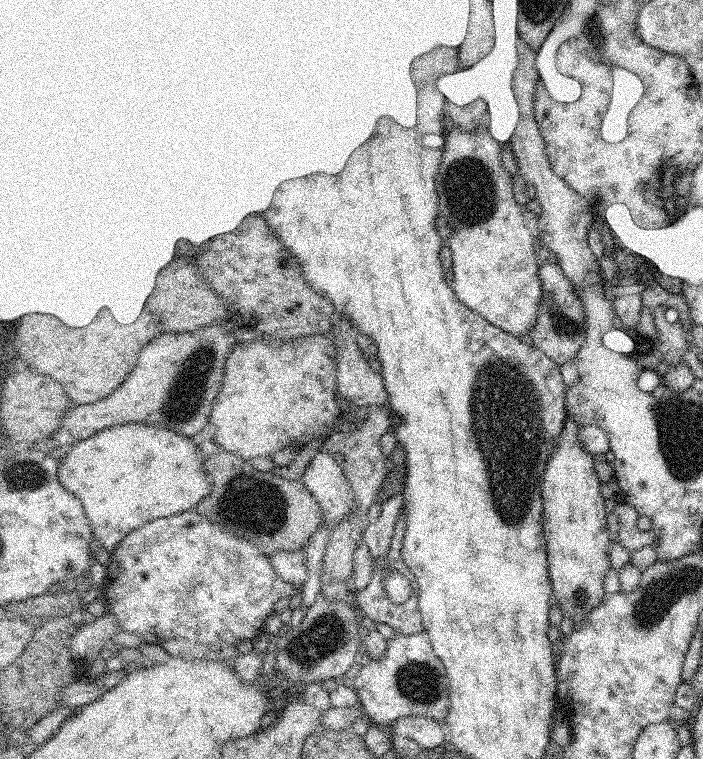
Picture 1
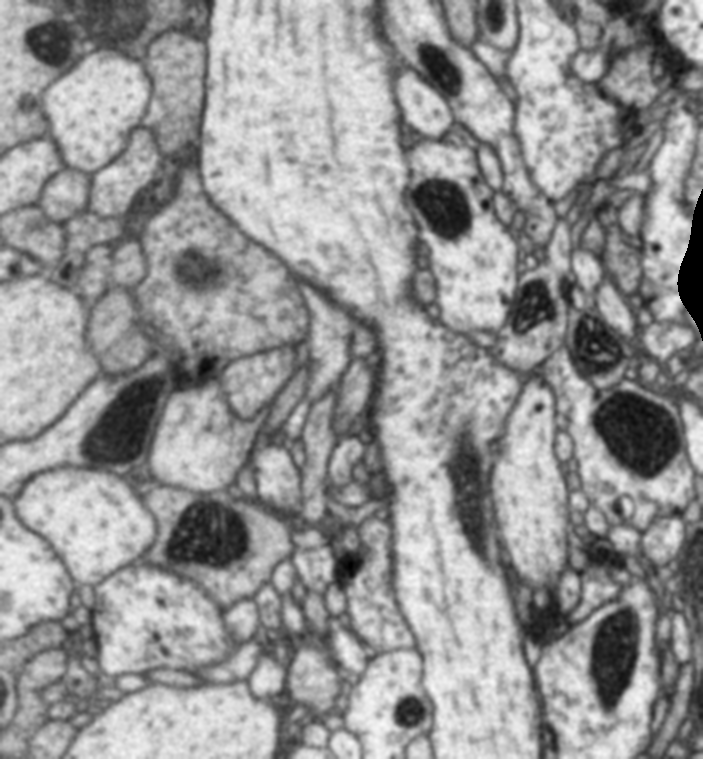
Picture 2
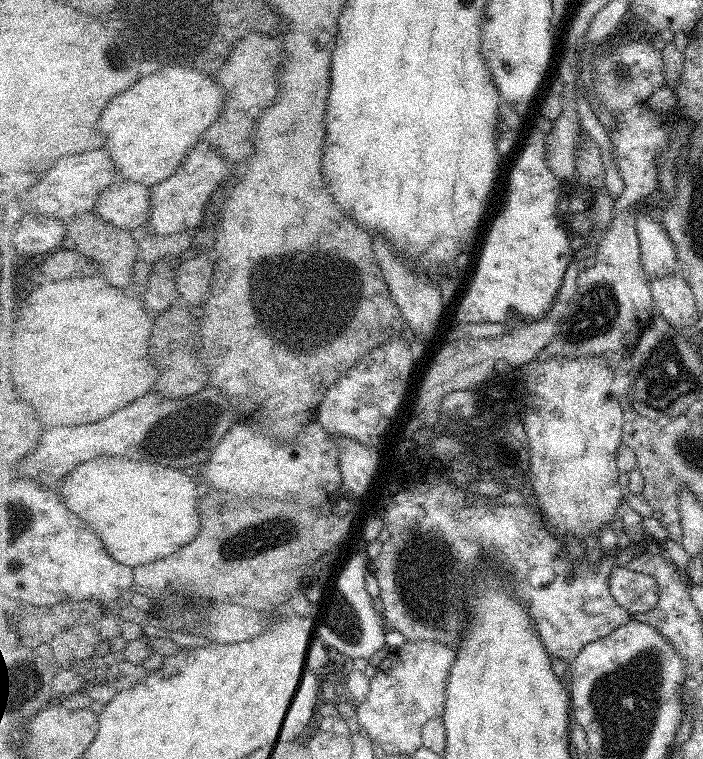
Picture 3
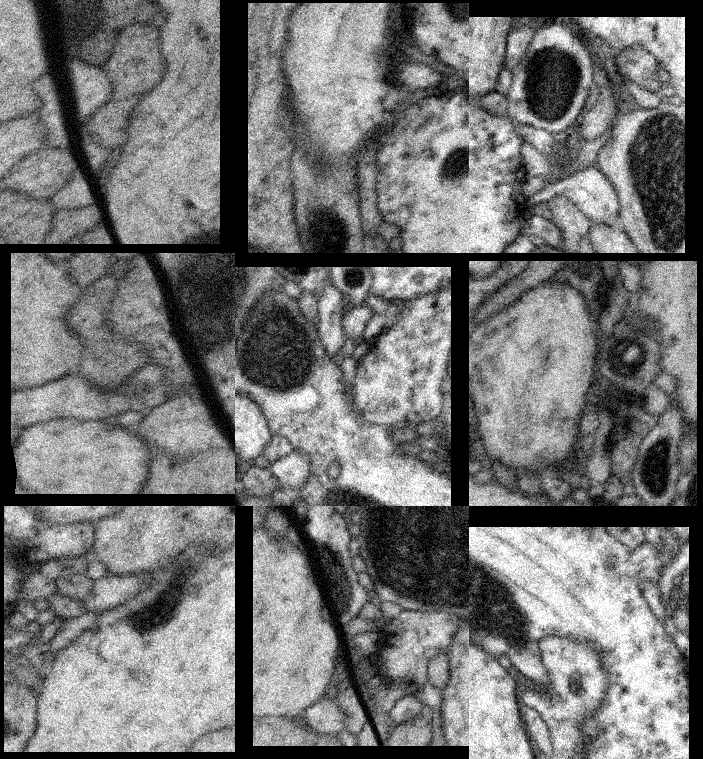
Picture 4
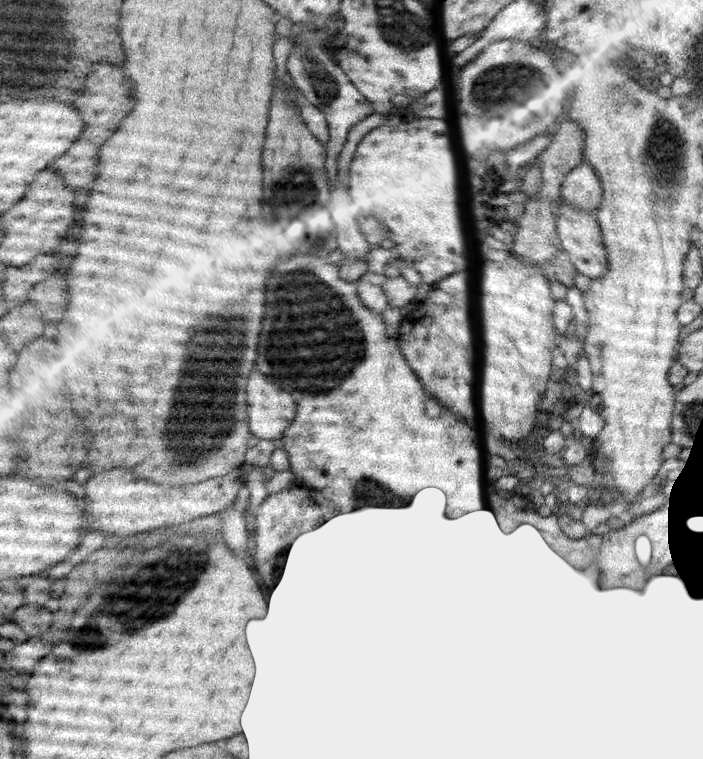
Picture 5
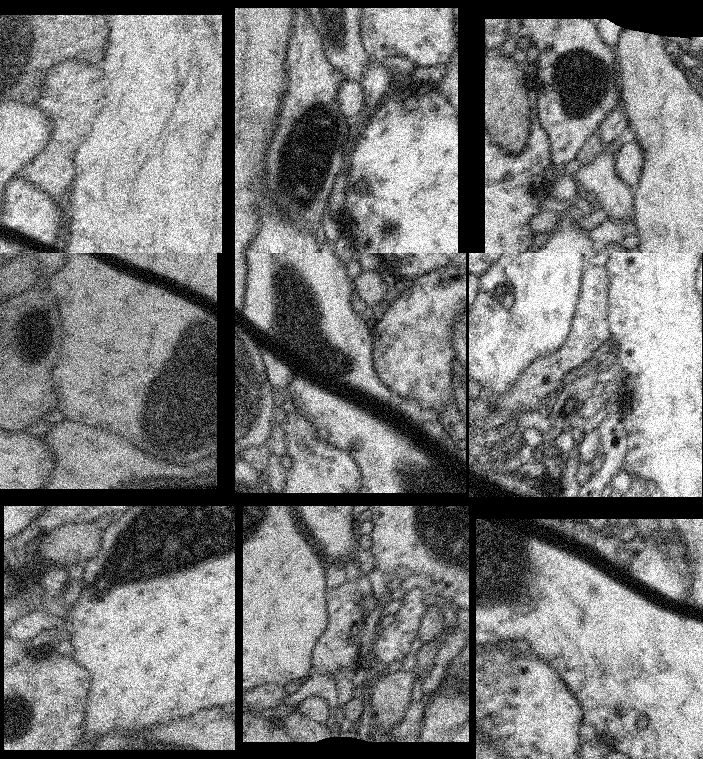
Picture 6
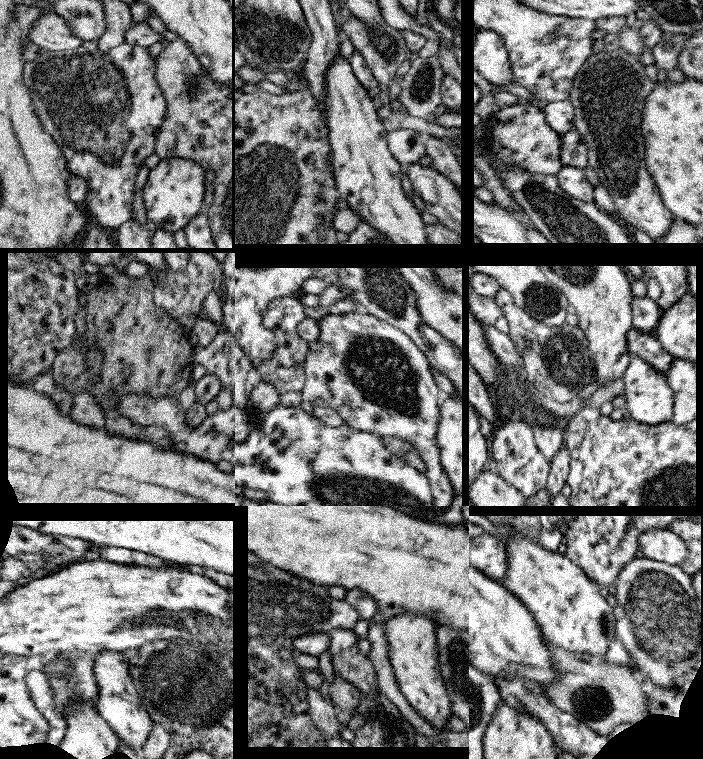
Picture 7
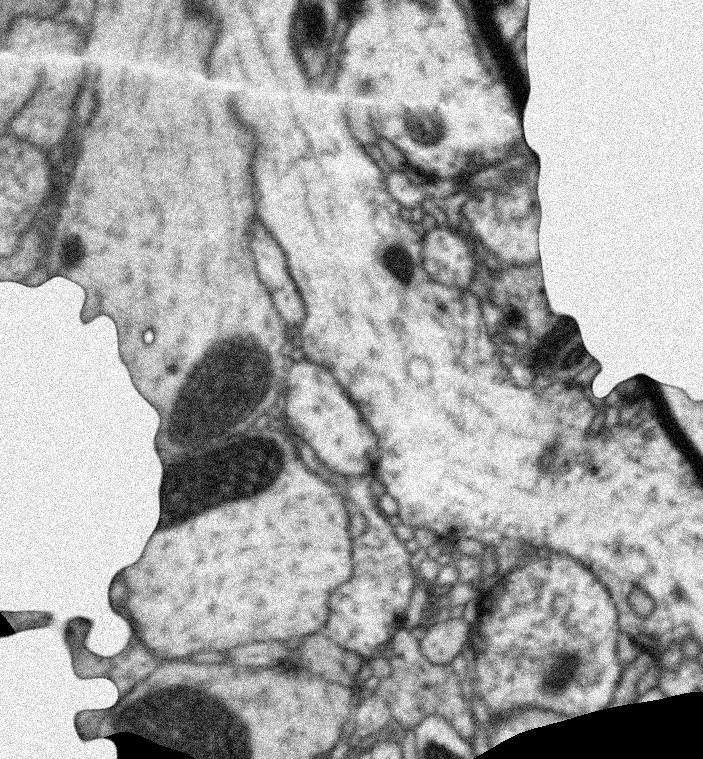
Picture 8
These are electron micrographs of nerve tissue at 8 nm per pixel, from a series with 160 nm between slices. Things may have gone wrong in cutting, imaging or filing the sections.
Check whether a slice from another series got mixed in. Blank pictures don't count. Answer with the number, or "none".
7

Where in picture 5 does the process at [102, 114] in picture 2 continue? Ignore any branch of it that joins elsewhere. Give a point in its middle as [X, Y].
[3, 155]

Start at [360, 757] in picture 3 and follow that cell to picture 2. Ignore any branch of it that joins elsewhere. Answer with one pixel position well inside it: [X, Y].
[347, 748]

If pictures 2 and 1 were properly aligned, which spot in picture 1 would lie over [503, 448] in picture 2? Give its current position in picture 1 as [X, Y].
[535, 431]

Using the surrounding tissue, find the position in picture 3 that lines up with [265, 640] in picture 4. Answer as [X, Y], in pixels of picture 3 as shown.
[273, 671]

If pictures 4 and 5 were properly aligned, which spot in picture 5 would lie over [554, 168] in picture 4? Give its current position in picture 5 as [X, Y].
[534, 178]

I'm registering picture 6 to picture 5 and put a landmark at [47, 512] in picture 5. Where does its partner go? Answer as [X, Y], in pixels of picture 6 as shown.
[35, 449]

